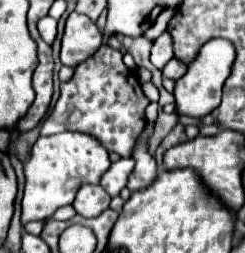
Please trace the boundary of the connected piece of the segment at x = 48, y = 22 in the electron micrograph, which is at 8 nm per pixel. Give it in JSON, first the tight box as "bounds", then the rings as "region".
{"bounds":[38,16,56,44],"region":[[[44,16],[40,22],[38,22],[38,32],[42,36],[42,40],[46,44],[52,44],[54,38],[56,38],[56,20],[50,18],[50,16]]]}

